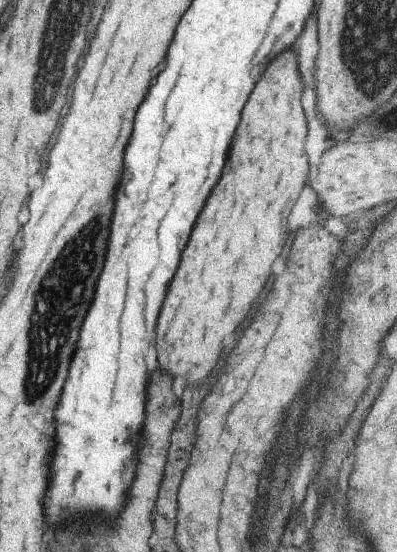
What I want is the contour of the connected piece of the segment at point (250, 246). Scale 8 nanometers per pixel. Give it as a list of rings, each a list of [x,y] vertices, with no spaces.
[[[288,50],[266,66],[244,104],[238,128],[230,142],[226,170],[222,170],[222,178],[216,182],[198,222],[194,224],[180,266],[166,290],[166,302],[162,302],[154,340],[158,366],[170,376],[182,376],[188,386],[200,386],[210,376],[220,358],[224,338],[232,336],[248,316],[250,306],[270,276],[272,260],[282,252],[284,242],[288,240],[286,216],[304,188],[308,174],[304,134],[306,120],[300,108],[300,76],[294,54]]]

